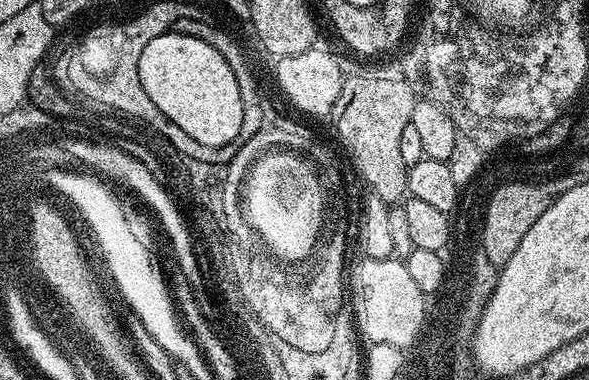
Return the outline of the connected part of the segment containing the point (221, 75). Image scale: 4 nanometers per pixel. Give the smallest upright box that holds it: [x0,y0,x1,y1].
[139,31,242,148]

